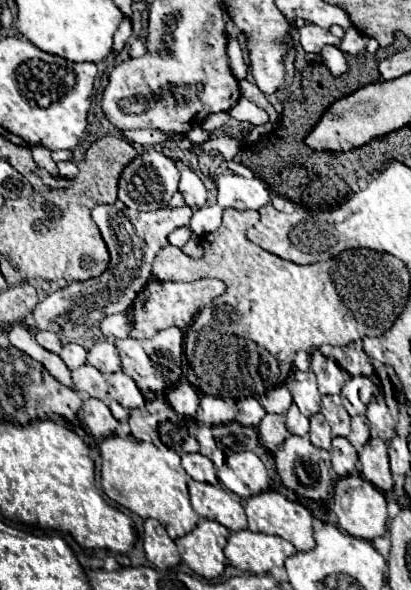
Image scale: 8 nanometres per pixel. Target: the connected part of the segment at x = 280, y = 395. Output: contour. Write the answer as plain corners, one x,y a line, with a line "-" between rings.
287,386
268,389
261,396
256,396
256,398
269,414
287,414
289,406
293,404
291,392
287,390

